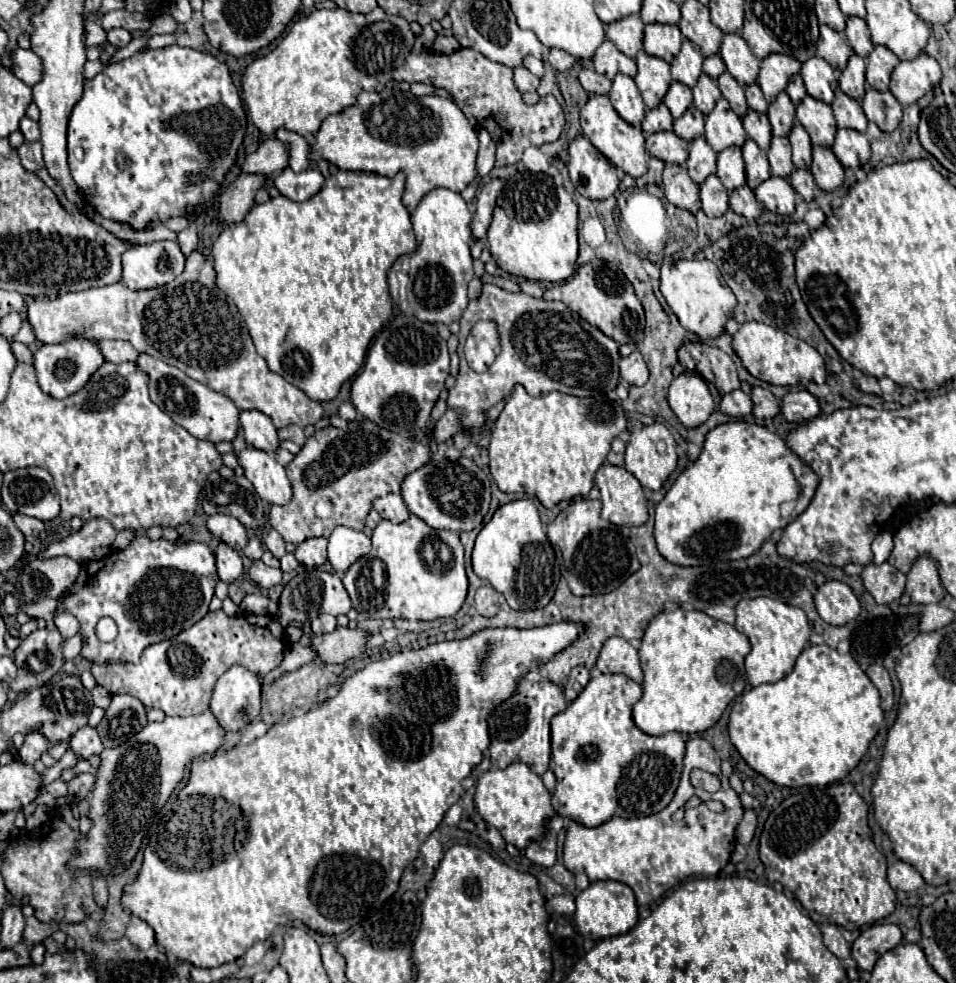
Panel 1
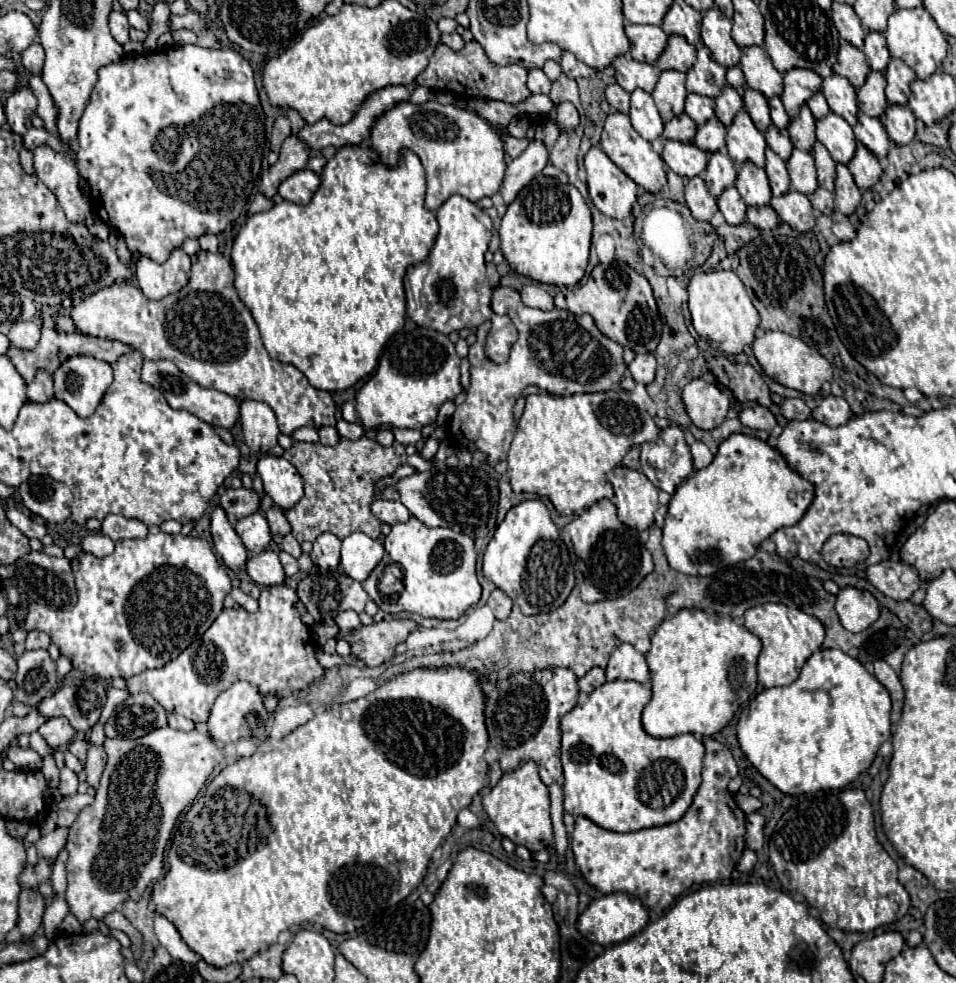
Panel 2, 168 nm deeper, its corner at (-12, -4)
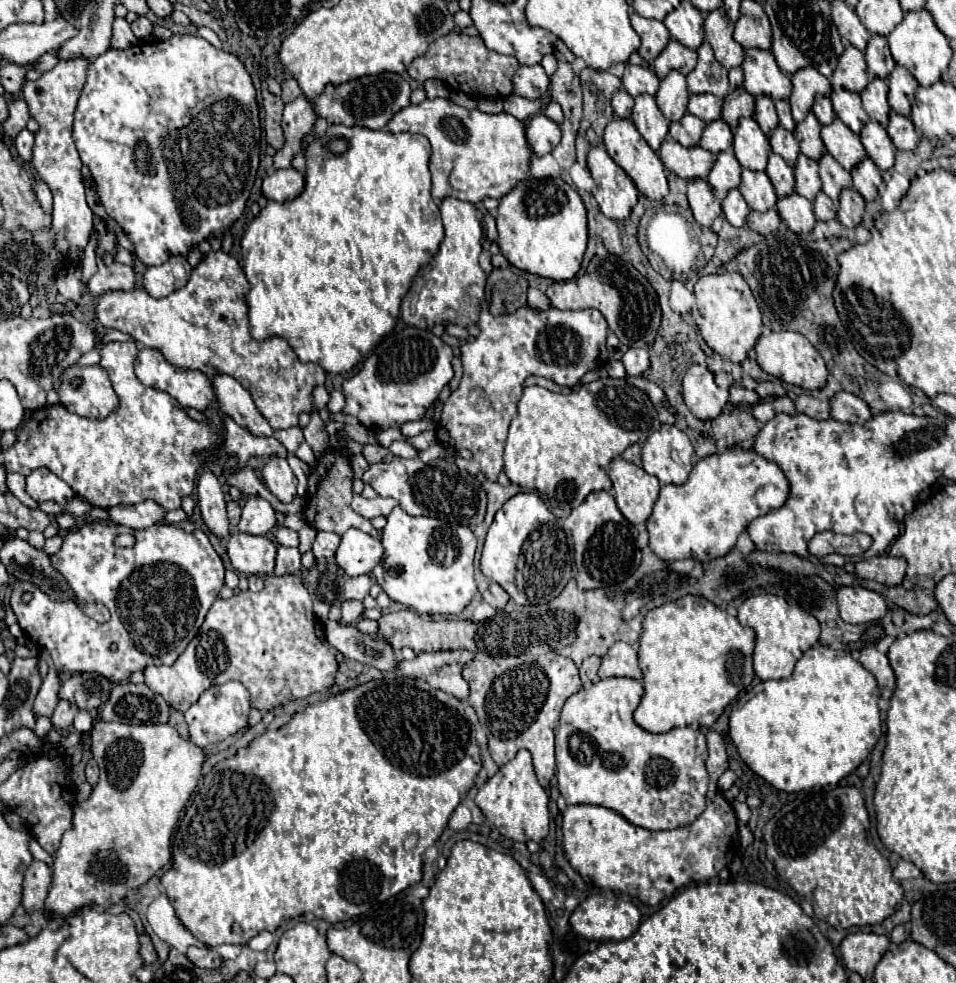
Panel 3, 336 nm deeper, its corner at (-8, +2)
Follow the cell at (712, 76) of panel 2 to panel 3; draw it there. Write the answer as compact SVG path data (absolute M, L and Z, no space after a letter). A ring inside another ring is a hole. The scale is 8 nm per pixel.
M705 40L701 48L697 50L699 62L695 70L687 76L689 92L691 94L715 94L719 98L725 98L729 94L729 80L727 80L727 68L723 68L711 50L711 44Z

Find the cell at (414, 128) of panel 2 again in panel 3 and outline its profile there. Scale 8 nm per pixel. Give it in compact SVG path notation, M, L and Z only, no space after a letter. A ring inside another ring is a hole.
M427 98L421 104L411 104L411 106L403 108L401 112L397 112L391 118L391 122L387 124L387 130L395 132L395 134L413 132L413 134L423 134L425 138L429 138L431 148L433 148L431 164L429 164L431 176L433 176L431 194L435 200L443 200L449 196L453 196L457 200L467 200L471 204L477 204L483 198L499 200L501 196L511 192L517 186L517 182L529 178L529 166L531 166L533 152L527 142L525 124L507 112L485 114L479 110L467 110L445 98L433 98L433 100Z

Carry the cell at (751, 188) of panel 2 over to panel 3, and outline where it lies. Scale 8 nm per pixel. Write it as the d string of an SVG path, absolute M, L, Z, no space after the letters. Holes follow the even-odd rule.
M745 168L741 174L739 190L749 208L755 212L767 212L777 204L777 194L765 172L753 172Z

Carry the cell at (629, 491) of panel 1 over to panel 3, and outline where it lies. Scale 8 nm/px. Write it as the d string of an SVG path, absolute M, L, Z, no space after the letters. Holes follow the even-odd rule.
M615 458L609 464L607 474L613 482L615 500L621 514L631 524L645 522L651 516L653 504L659 496L659 480L647 474L641 466L635 466L623 458Z

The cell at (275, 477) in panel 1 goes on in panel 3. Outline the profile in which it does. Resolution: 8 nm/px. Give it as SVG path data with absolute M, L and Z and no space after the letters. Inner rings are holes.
M281 456L269 458L267 464L263 466L263 480L265 480L265 486L271 490L271 494L277 500L291 502L295 498L297 478L285 458L281 458Z

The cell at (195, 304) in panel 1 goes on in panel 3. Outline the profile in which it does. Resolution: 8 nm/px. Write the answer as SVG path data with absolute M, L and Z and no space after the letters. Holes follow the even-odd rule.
M223 250L211 252L207 260L203 260L193 272L185 288L171 292L165 298L153 298L145 290L115 290L115 292L105 292L103 296L97 298L95 310L97 310L97 320L101 322L103 328L117 328L121 332L131 334L139 344L145 344L147 348L159 350L169 362L175 362L175 366L199 370L205 376L213 378L215 374L229 374L233 376L253 398L257 410L267 418L271 428L291 428L299 424L299 414L301 412L311 412L313 410L313 388L325 382L325 370L315 364L315 362L301 362L297 354L291 350L291 346L279 338L271 336L263 342L255 340L249 332L249 308L247 308L247 296L249 292L249 282L245 278L243 268L239 262L225 254Z

